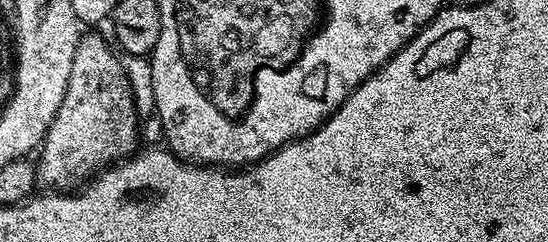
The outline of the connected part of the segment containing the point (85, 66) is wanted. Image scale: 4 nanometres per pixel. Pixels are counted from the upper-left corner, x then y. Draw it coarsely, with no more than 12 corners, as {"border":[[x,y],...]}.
{"border":[[85,34],[35,160],[76,190],[138,151],[122,57]]}

